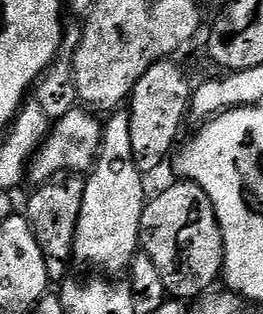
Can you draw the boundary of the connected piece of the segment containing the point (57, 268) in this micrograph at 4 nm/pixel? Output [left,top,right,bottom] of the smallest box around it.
[26,173,85,281]

